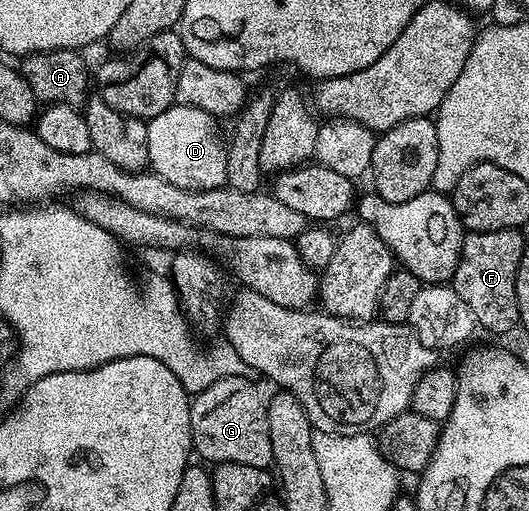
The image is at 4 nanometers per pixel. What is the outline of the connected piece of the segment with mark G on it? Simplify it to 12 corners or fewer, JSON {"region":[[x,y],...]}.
{"region":[[245,375],[192,396],[192,450],[268,468],[267,403]]}

